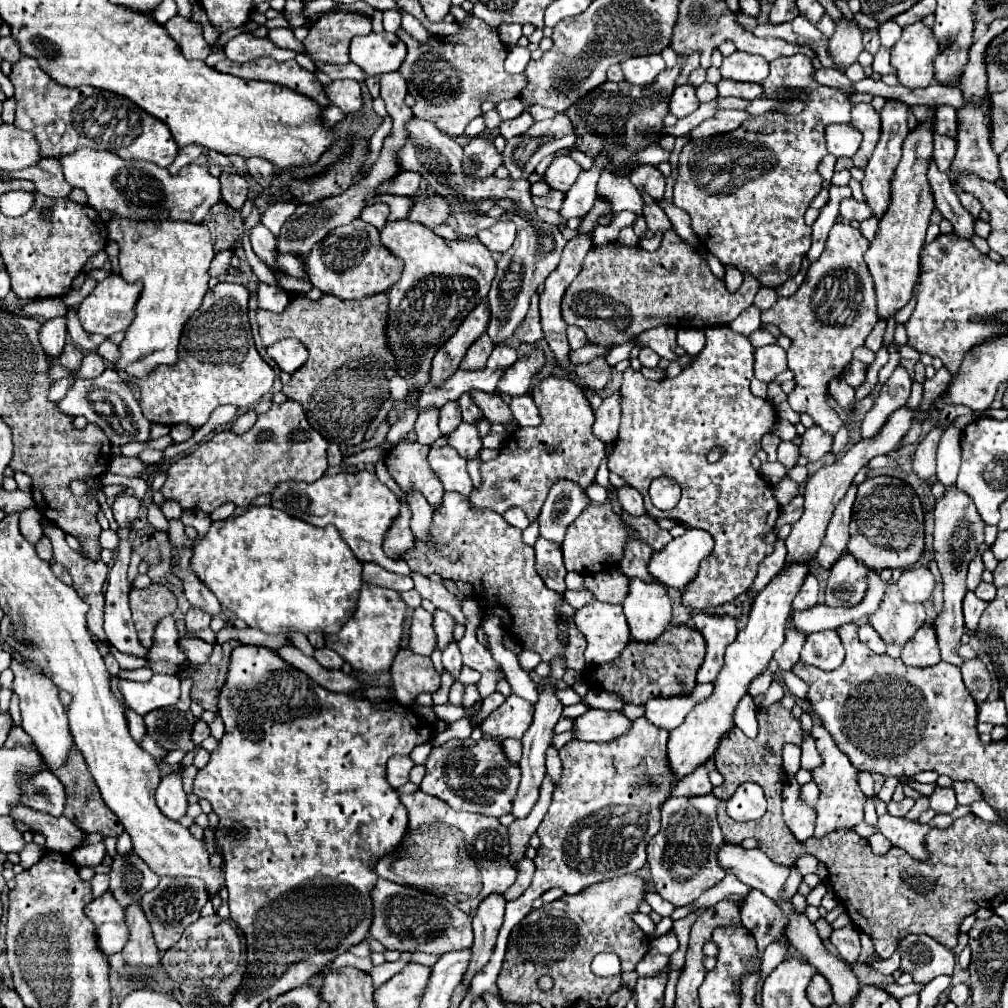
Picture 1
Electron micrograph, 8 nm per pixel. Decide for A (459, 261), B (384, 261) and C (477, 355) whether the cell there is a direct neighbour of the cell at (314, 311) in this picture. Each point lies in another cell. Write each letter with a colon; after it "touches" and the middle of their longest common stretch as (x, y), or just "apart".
A: touches (387, 335)
B: touches (353, 300)
C: apart

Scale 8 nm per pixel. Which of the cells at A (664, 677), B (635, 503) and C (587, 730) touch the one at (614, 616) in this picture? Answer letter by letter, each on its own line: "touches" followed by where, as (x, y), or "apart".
A: touches (614, 657)
B: apart
C: apart

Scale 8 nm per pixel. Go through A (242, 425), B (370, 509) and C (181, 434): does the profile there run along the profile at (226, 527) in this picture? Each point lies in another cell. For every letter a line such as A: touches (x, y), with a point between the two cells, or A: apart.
A: apart
B: touches (320, 527)
C: apart

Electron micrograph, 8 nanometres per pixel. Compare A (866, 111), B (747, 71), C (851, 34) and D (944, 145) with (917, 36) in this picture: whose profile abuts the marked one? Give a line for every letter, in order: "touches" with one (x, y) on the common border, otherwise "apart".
A: apart
B: apart
C: apart
D: apart

